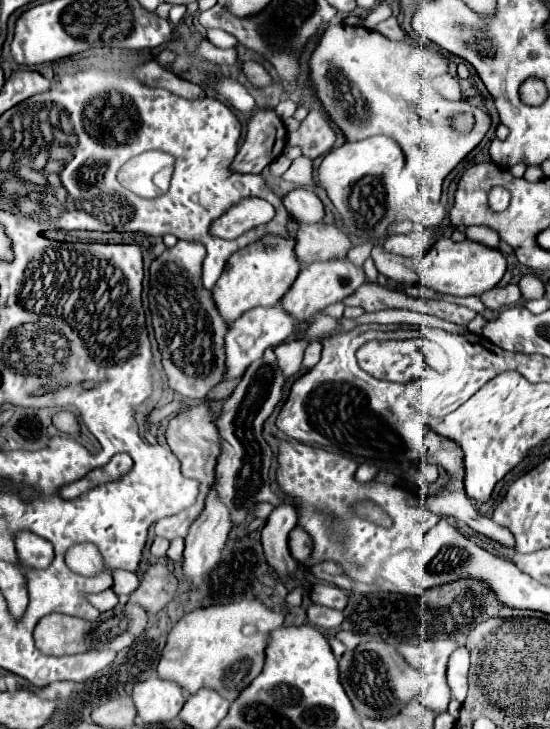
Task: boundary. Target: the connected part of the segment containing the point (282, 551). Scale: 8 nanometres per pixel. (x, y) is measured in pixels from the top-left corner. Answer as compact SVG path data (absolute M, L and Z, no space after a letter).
M278 505L262 529L266 561L278 575L284 577L298 569L298 561L292 557L288 547L288 535L296 527L296 519L294 505Z

